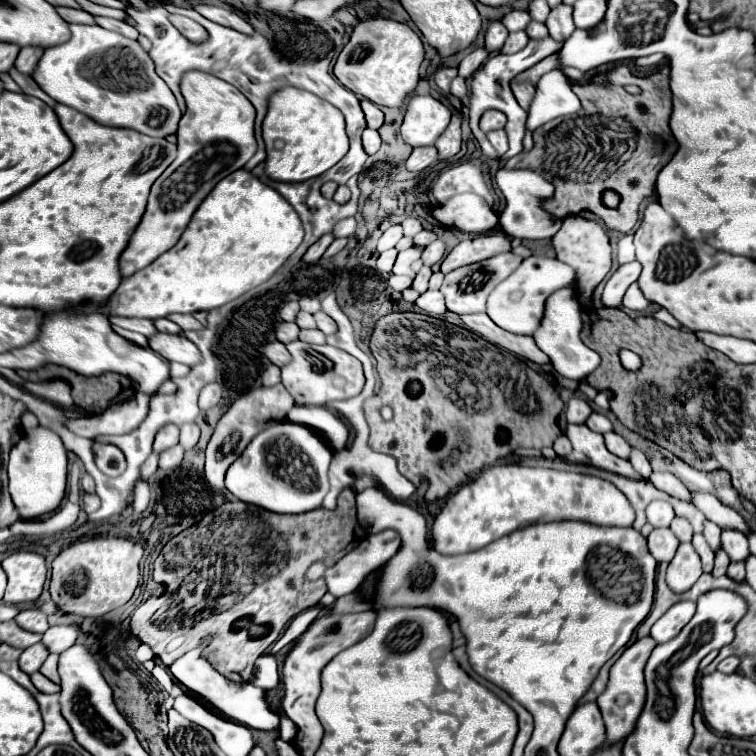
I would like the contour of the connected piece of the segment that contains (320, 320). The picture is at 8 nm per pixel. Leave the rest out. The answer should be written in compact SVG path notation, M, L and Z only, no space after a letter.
M317 312L315 314L315 320L317 320L317 328L325 334L325 336L329 336L329 334L335 334L335 330L337 330L337 326L335 326L335 322L327 316L327 314L323 314L323 312Z

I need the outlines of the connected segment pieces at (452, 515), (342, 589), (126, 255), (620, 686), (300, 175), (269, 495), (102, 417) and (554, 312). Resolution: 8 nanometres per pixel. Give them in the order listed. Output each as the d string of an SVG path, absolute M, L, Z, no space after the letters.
M519 464L485 468L477 480L463 484L435 518L431 536L441 554L465 554L535 522L583 520L599 526L631 528L635 510L627 496L607 480L587 474L549 468L527 468Z
M387 529L375 536L369 536L325 572L329 592L335 598L355 592L365 576L381 568L383 562L387 562L399 550L399 546L401 538L395 530Z
M187 72L181 78L181 94L187 110L183 112L177 128L179 154L151 188L147 212L119 260L123 276L135 274L173 248L187 228L193 212L215 188L215 184L231 172L243 168L257 150L253 136L255 108L239 90L235 90L235 86L211 74Z
M651 636L635 640L631 646L625 648L625 652L615 660L615 664L609 670L609 682L605 692L597 698L597 706L603 714L603 722L607 728L607 744L623 740L631 734L633 724L637 722L643 704L645 704L645 682L643 682L643 668L647 664L647 658L651 656L657 642Z
M291 86L269 98L269 110L263 120L263 140L267 148L265 172L279 182L303 182L321 176L349 150L349 138L339 110L319 96Z
M279 422L257 434L245 452L229 466L227 490L247 502L279 514L303 514L321 506L329 492L327 468L331 450L313 434L311 428L293 422Z
M137 392L137 396L113 404L101 414L91 414L85 418L69 420L67 426L71 432L95 440L97 436L111 436L111 434L129 434L135 430L149 410L149 396Z
M571 290L553 292L545 302L543 320L541 320L541 326L535 330L533 338L535 338L535 344L539 346L539 350L549 356L555 372L559 372L561 376L565 376L569 380L585 380L599 366L599 360L601 360L597 352L593 352L591 348L587 348L581 342L579 332L581 332L579 300L575 298L575 294Z

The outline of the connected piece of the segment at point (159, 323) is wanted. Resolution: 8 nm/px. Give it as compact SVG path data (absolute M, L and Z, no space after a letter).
M167 318L155 320L155 328L157 328L159 332L169 332L169 334L181 334L181 332L183 332L175 322L171 322L171 320L167 320Z

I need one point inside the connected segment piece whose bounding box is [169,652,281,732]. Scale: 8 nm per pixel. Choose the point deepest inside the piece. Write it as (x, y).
(242, 702)

